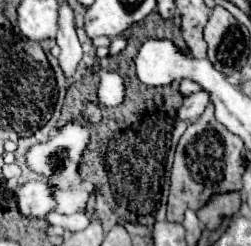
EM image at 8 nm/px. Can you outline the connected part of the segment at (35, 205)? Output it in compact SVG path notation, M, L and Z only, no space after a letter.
M44 178L20 186L16 196L18 196L18 208L24 216L44 216L56 210L54 190Z

